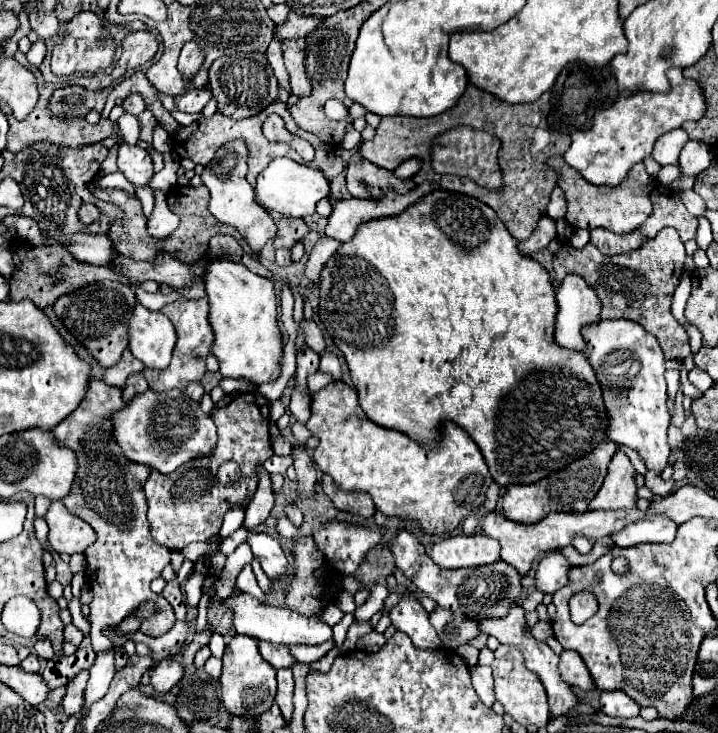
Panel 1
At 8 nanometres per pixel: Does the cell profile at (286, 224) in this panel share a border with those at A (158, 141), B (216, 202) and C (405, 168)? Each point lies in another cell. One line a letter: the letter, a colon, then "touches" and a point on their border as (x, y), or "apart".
A: apart
B: touches (277, 229)
C: apart

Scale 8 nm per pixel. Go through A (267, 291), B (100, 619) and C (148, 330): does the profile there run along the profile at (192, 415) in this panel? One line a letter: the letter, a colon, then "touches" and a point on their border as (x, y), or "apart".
A: apart
B: touches (118, 443)
C: apart

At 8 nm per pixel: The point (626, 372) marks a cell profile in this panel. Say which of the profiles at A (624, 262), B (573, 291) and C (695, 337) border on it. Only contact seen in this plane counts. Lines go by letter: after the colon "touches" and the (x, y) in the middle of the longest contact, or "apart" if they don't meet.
A: touches (643, 327)
B: touches (584, 337)
C: apart

